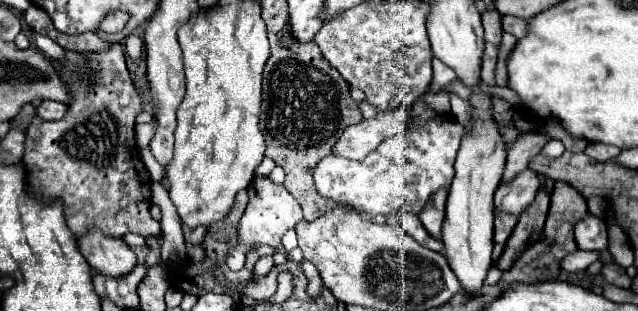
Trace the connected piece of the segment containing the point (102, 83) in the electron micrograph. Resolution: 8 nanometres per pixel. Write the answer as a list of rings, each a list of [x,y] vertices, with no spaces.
[[[117,43],[103,53],[69,53],[67,61],[59,67],[61,77],[67,81],[69,91],[75,95],[75,101],[69,103],[67,115],[59,121],[43,121],[33,117],[27,129],[25,155],[23,163],[27,169],[29,189],[41,199],[61,197],[65,203],[65,217],[71,231],[79,237],[91,227],[103,229],[111,237],[123,237],[125,233],[137,233],[145,239],[157,235],[161,225],[149,215],[151,207],[151,177],[141,161],[137,143],[135,143],[135,117],[143,111],[143,101],[137,95],[133,81],[129,77],[123,47]]]

